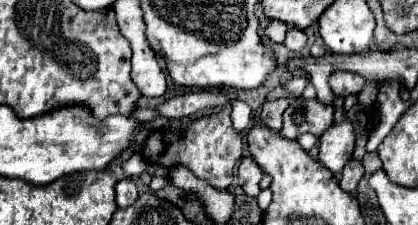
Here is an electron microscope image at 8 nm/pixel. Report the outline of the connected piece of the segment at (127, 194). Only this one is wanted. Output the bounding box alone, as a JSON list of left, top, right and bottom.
[117,178,137,208]

